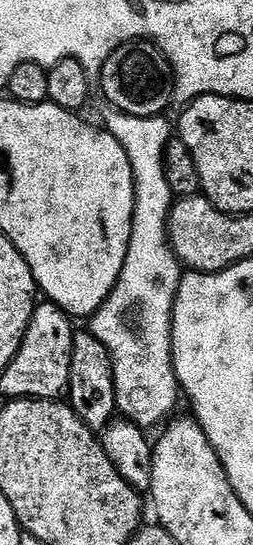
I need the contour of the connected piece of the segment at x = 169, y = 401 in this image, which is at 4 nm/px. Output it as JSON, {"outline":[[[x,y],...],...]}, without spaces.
{"outline":[[[168,242],[127,246],[127,258],[123,258],[123,270],[107,294],[99,310],[91,317],[93,336],[100,347],[105,348],[113,359],[113,377],[117,410],[122,417],[135,421],[140,428],[152,430],[177,404],[179,385],[173,365],[173,307],[183,275],[183,265]]]}

